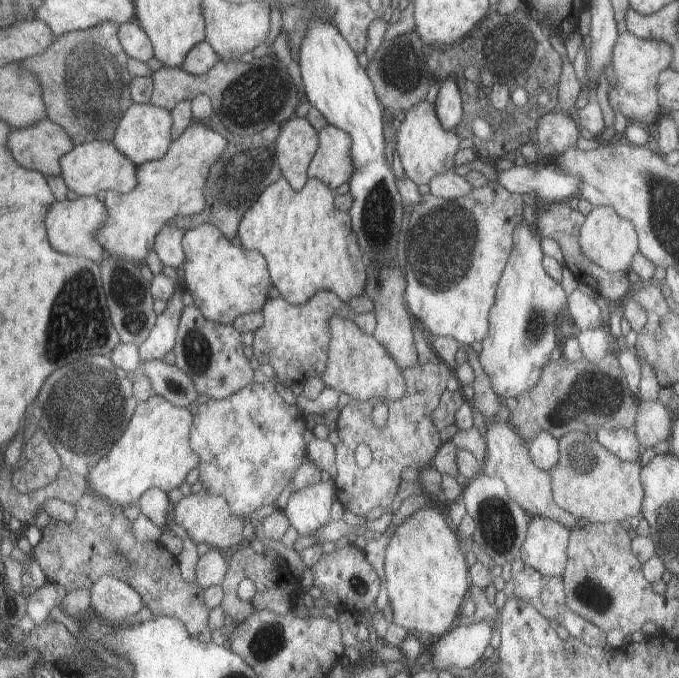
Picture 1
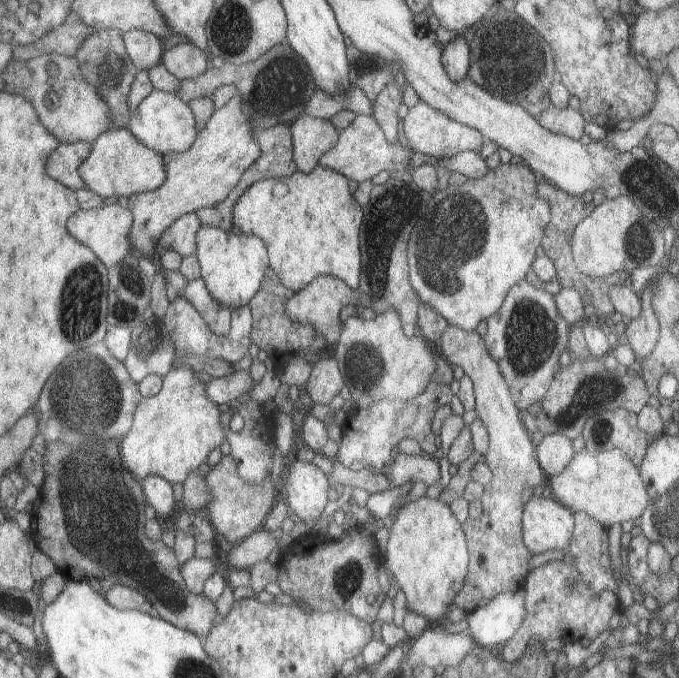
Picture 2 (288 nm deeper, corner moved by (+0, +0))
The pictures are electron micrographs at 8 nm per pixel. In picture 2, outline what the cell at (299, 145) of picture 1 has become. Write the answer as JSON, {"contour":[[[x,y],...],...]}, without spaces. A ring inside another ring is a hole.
{"contour":[[[303,114],[295,122],[291,122],[293,130],[293,158],[297,170],[305,174],[313,172],[319,166],[319,160],[325,152],[337,146],[339,130],[327,118],[313,118]]]}

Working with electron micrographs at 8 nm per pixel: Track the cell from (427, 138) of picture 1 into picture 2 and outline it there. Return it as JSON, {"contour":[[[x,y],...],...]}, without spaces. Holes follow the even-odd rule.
{"contour":[[[419,102],[417,106],[409,108],[407,116],[403,118],[403,130],[405,130],[405,138],[409,140],[409,148],[425,154],[425,156],[435,156],[437,160],[443,156],[455,156],[459,152],[477,152],[481,150],[481,144],[485,142],[483,134],[475,128],[463,126],[455,120],[451,120],[449,116],[443,116],[443,112],[431,108],[425,102]]]}

